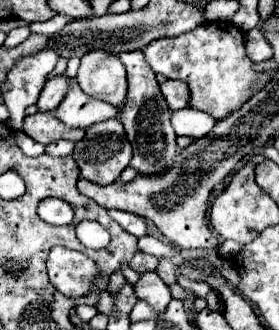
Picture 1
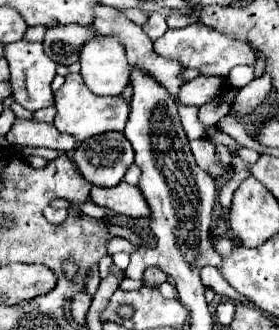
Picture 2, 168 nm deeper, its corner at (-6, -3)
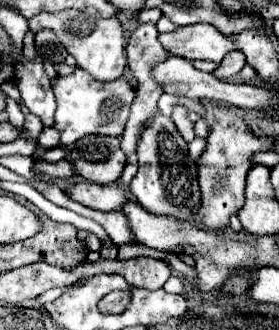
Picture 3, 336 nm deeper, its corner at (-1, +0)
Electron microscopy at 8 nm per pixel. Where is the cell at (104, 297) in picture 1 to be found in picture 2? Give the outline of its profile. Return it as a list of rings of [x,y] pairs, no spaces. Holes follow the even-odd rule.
[[[93,266],[90,268],[90,272],[88,272],[88,276],[86,279],[86,291],[91,296],[94,297],[95,293],[98,290],[101,278],[99,275],[98,266]]]

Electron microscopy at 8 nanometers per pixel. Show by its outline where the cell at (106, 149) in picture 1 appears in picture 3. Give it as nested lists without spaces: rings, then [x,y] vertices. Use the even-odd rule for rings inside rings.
[[[87,135],[73,145],[69,161],[83,179],[97,185],[109,185],[121,177],[125,153],[121,151],[117,137]]]

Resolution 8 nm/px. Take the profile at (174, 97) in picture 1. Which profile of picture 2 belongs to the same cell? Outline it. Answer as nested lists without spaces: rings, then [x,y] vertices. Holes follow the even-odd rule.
[[[198,76],[190,82],[184,82],[180,86],[180,92],[178,92],[178,102],[184,104],[184,106],[204,106],[208,104],[210,100],[214,100],[220,92],[222,92],[222,86],[224,86],[224,80],[218,80],[216,76]]]

